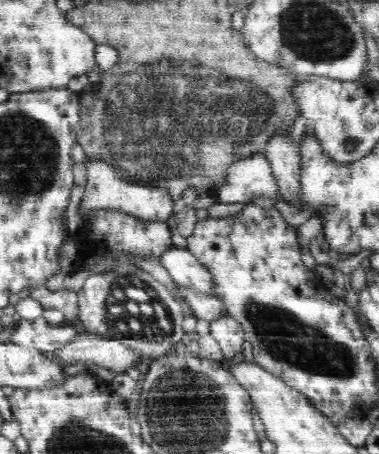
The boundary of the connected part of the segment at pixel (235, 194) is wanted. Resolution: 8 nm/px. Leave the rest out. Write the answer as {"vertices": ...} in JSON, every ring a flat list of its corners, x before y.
{"vertices":[[264,153,238,159,228,169,226,183,210,193,216,202,223,204,250,203,258,197,282,199,273,179,271,165]]}

